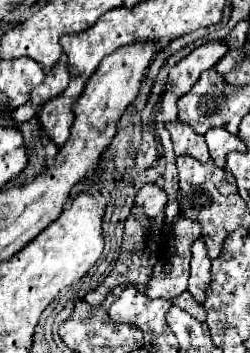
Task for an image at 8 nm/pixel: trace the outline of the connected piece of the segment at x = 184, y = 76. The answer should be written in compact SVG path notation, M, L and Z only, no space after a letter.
M207 42L199 48L195 48L189 56L185 56L177 66L173 66L169 70L169 80L167 80L167 88L163 92L161 98L161 112L155 116L155 128L159 134L159 140L163 144L165 150L165 158L169 162L169 166L173 166L173 144L171 144L171 136L165 130L167 122L173 122L177 118L177 100L187 94L191 90L191 86L199 80L199 74L205 68L215 66L227 52L227 44L225 42Z

